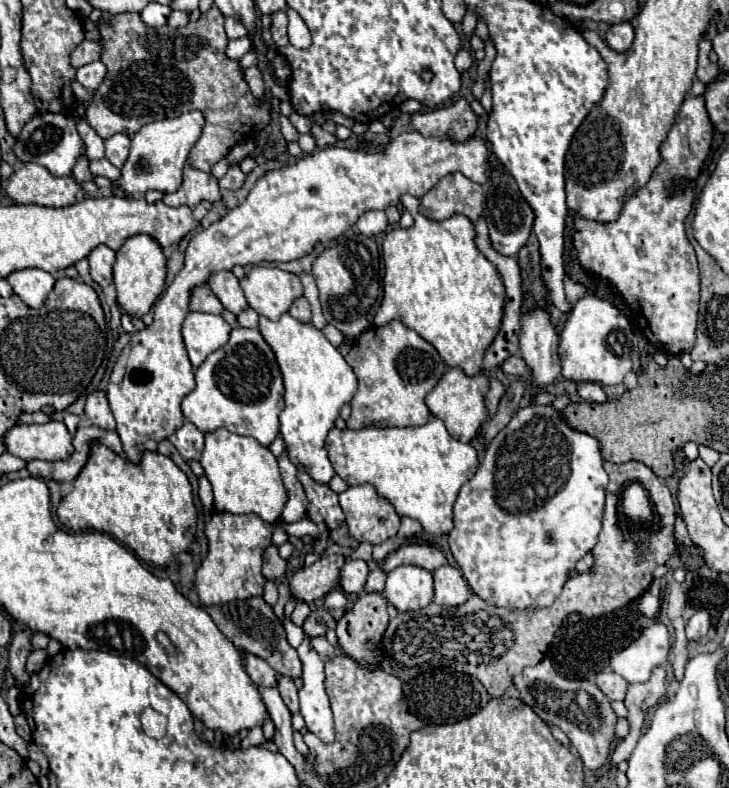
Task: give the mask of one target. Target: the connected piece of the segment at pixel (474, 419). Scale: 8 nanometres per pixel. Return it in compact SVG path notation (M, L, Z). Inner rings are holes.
M454 367L454 369L448 369L444 373L444 377L438 381L438 385L428 393L426 405L434 417L438 417L446 423L446 429L454 439L470 443L480 433L482 425L488 419L488 409L484 403L488 389L490 389L490 381L484 373L468 377L462 369Z

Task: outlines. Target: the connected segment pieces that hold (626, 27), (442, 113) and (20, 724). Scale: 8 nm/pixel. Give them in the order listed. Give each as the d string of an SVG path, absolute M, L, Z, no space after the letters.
M630 23L610 25L606 33L606 43L612 51L628 51L632 41L634 41L634 27Z
M458 99L452 105L414 113L412 125L416 131L420 131L424 137L436 135L436 137L452 137L458 141L468 139L478 129L478 115L472 111L466 99Z
M20 713L20 715L16 715L14 719L16 719L16 731L18 731L18 735L20 735L22 739L26 739L26 741L32 741L30 727L28 727L28 723L26 723L26 715Z

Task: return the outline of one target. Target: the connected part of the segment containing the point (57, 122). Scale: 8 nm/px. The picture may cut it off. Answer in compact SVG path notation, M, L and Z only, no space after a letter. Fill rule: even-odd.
M44 113L44 115L36 115L32 117L32 121L28 121L22 129L22 133L18 135L16 143L14 143L14 153L20 161L24 163L38 163L44 165L52 175L70 175L72 167L76 165L76 161L82 157L84 153L84 143L76 131L76 119L70 115L54 115L54 113Z

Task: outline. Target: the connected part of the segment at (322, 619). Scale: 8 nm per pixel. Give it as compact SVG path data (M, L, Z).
M314 609L308 619L304 621L302 629L306 635L310 637L316 637L316 635L324 635L328 629L334 629L336 627L336 621L334 617L326 611L326 609Z

